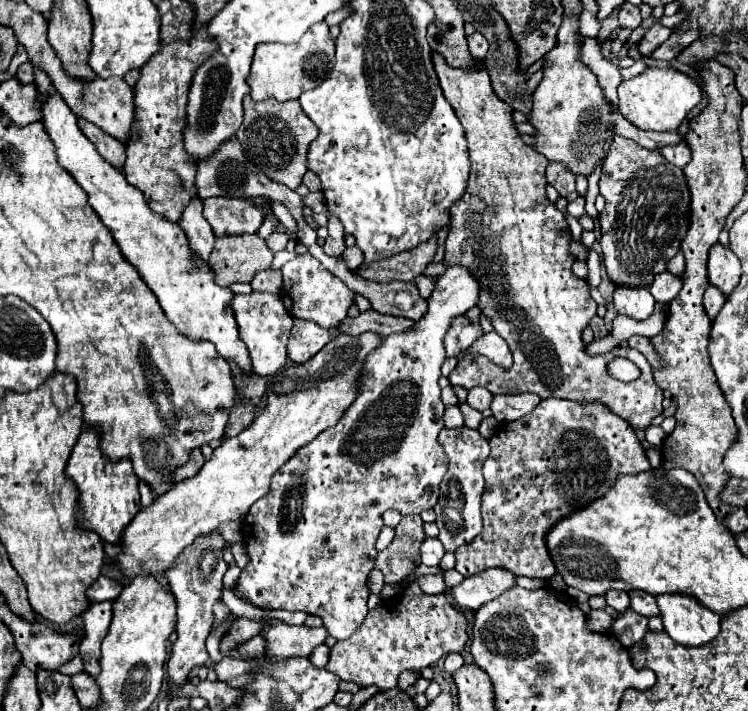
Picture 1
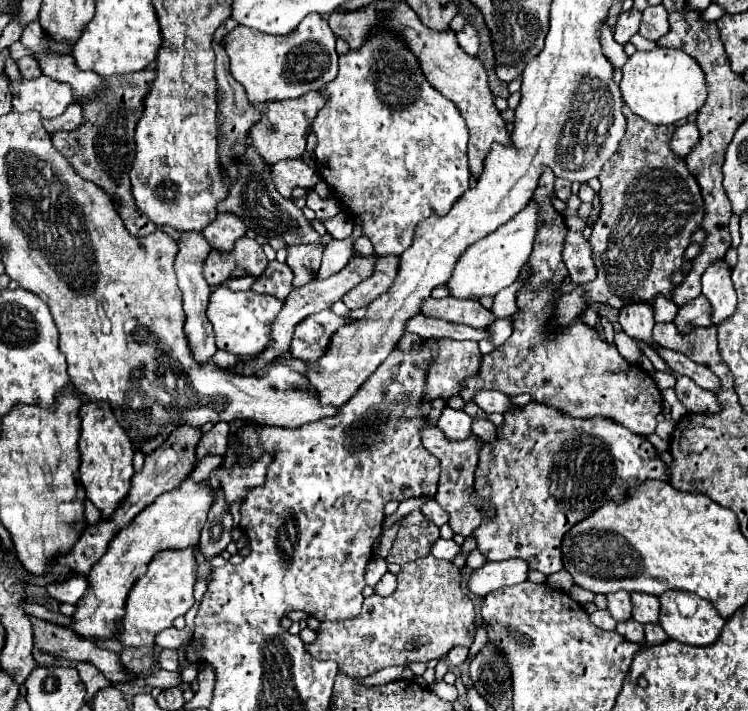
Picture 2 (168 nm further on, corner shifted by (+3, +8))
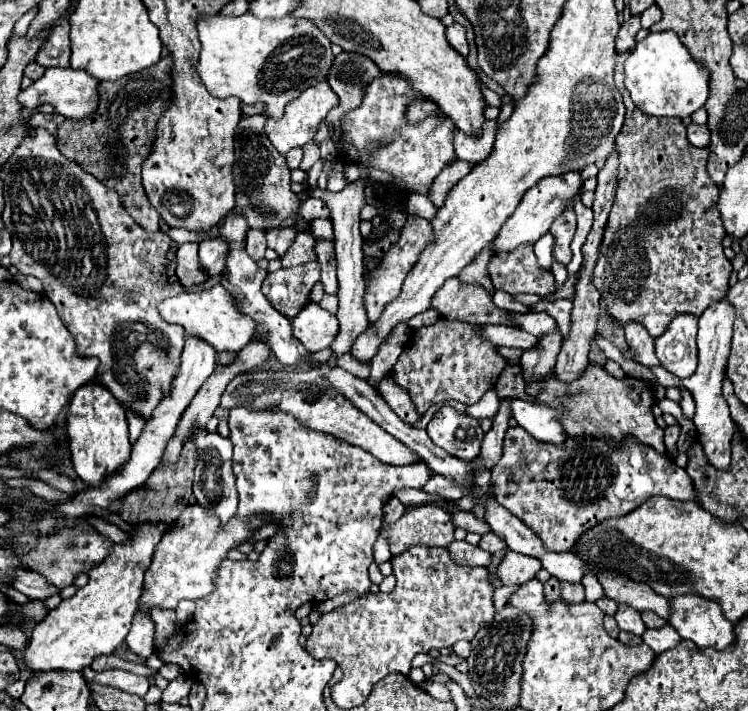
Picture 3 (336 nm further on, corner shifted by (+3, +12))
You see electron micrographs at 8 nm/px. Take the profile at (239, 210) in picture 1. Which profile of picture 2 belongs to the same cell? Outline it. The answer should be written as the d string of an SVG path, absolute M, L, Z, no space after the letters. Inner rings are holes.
M219 212L217 220L213 220L203 230L203 236L213 248L227 252L231 250L237 238L245 236L245 232L247 232L247 226L243 224L243 220L239 220L239 216L231 216L231 212Z

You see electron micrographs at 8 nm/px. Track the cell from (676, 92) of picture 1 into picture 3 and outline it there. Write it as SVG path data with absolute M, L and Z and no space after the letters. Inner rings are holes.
M649 32L647 38L637 42L625 62L625 88L635 106L649 116L687 118L699 110L709 96L709 72L705 64L691 56L675 32Z

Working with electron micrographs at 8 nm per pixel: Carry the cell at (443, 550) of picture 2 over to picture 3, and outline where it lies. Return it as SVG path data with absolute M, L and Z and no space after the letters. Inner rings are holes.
M455 540L451 546L449 546L449 552L451 552L451 558L461 564L461 566L489 566L491 564L491 554L481 550L479 546L473 546L469 542L459 542Z

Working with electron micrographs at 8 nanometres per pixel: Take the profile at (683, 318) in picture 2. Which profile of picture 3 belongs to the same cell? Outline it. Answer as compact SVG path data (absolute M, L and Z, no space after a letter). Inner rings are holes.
M691 314L677 316L667 332L655 340L657 358L661 366L679 378L689 378L697 368L697 346L695 346L697 318Z

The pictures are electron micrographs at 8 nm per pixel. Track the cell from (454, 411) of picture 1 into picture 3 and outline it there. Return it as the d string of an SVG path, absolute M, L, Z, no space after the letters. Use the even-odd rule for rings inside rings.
M443 404L427 424L427 434L451 456L459 460L473 460L479 456L485 432L475 418L459 414L455 408Z

